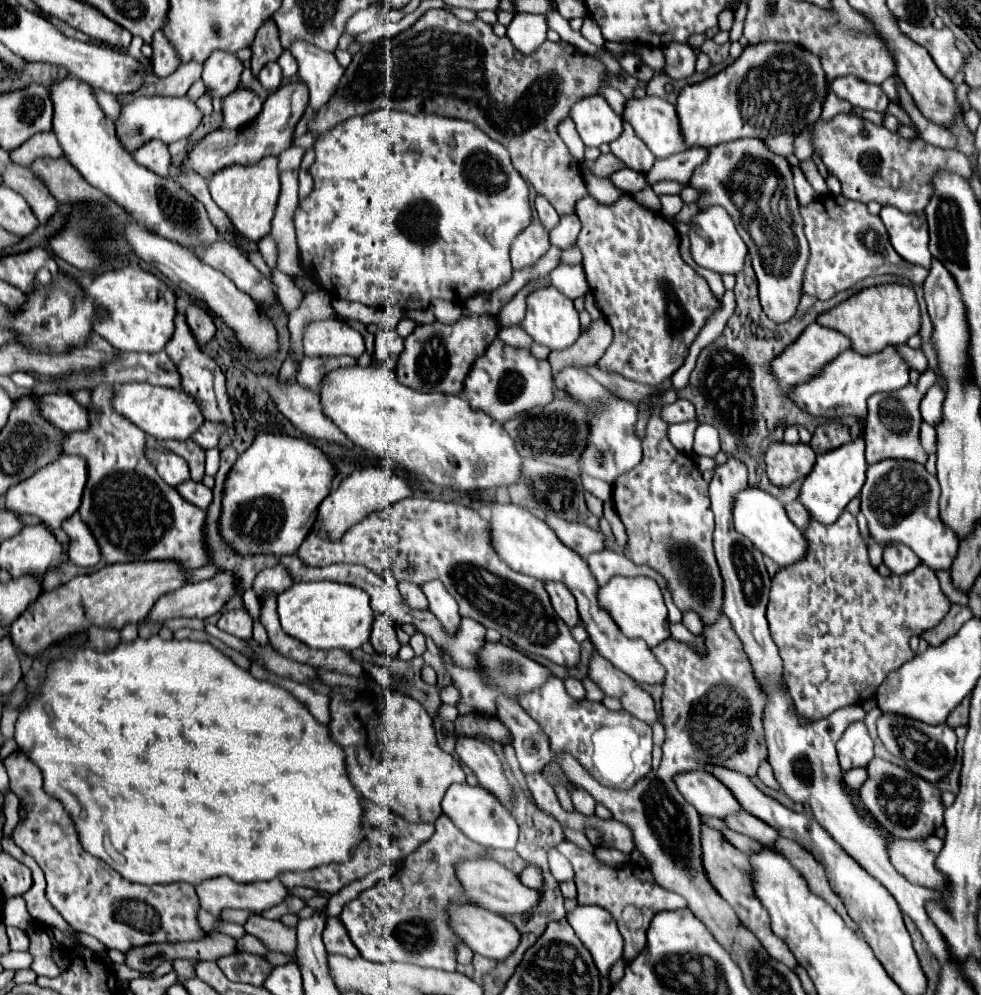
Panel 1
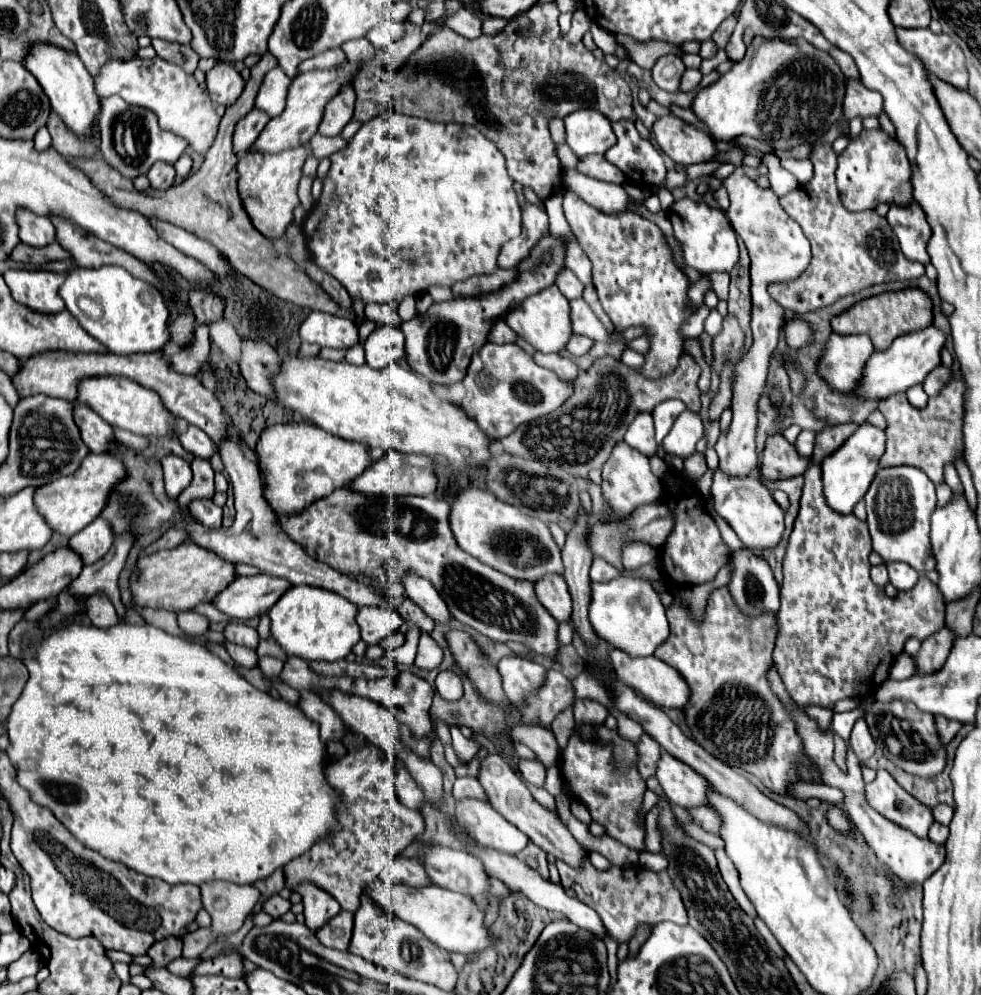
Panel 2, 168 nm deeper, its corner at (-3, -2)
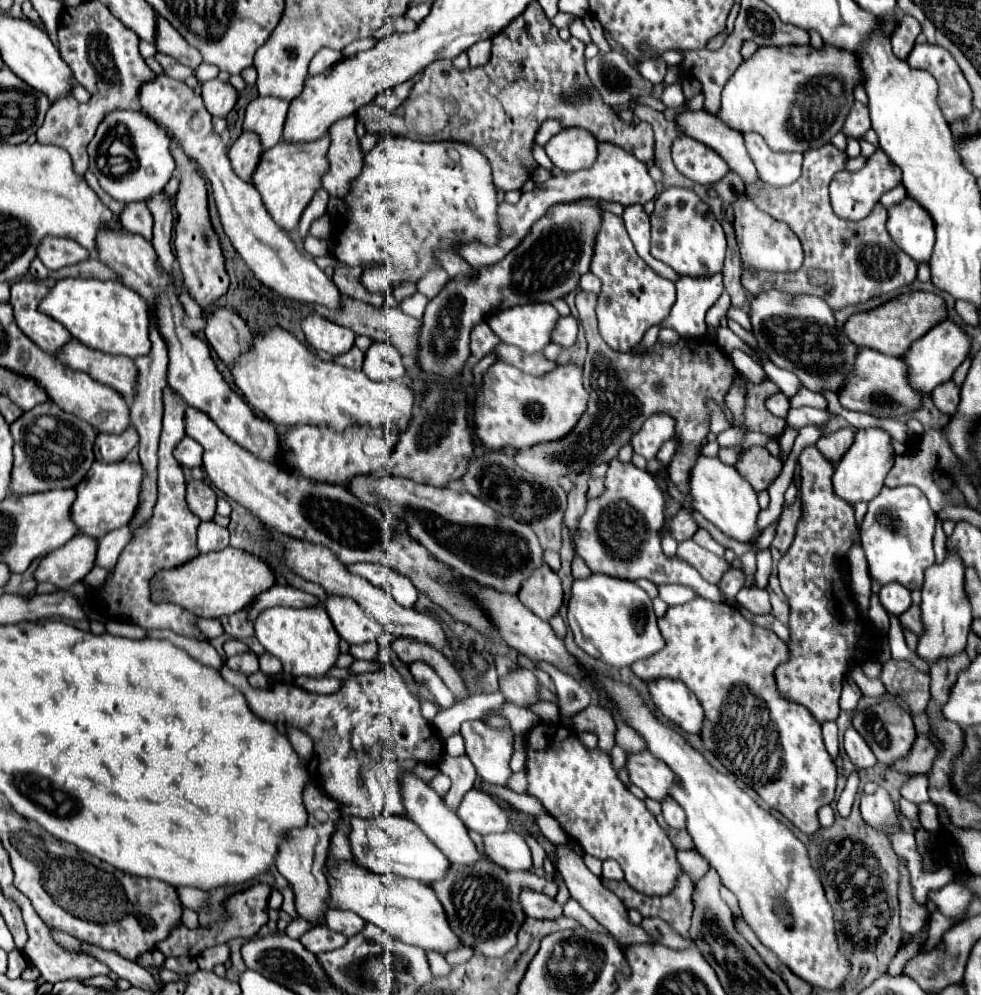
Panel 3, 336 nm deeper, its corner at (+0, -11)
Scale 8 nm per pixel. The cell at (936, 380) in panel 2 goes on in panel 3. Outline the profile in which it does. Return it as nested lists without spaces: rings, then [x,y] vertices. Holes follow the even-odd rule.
[[[946,381],[932,391],[932,399],[942,413],[954,415],[956,407],[960,403],[960,387],[954,381]]]

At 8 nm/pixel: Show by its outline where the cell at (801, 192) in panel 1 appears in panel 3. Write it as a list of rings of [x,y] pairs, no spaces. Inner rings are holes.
[[[684,111],[676,113],[676,123],[682,135],[692,137],[718,151],[728,161],[732,171],[736,171],[742,177],[744,183],[756,183],[760,179],[744,147],[742,133],[730,129],[718,117],[712,117],[706,111],[696,111],[696,113]]]

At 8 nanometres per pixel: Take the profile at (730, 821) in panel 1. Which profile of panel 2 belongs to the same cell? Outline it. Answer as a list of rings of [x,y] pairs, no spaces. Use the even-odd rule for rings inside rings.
[[[693,808],[689,810],[695,818],[695,824],[699,824],[707,832],[717,832],[721,828],[721,818],[717,818],[713,808]]]

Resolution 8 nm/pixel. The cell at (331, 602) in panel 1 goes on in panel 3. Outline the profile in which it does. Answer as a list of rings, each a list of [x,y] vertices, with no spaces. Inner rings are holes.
[[[324,605],[306,607],[306,609],[290,609],[290,607],[274,607],[260,611],[254,619],[254,635],[260,645],[278,657],[284,665],[284,673],[290,675],[306,675],[306,677],[322,677],[336,663],[338,657],[338,633],[330,623],[330,617]]]

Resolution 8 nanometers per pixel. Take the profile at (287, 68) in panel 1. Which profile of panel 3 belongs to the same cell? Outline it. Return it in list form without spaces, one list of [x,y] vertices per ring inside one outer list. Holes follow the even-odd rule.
[[[322,49],[314,55],[312,63],[310,63],[310,75],[318,75],[318,73],[324,73],[326,69],[330,69],[334,63],[338,63],[342,59],[342,53],[340,51],[334,51],[334,49]]]

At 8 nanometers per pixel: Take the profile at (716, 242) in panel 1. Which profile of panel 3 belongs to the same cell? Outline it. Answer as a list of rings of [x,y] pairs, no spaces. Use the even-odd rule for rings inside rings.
[[[670,187],[664,189],[658,197],[656,197],[656,207],[650,215],[650,253],[652,257],[664,261],[666,265],[670,265],[676,273],[680,275],[714,275],[722,271],[722,263],[724,263],[724,255],[726,255],[726,237],[722,231],[722,225],[718,223],[718,219],[714,217],[712,209],[690,189],[682,189],[682,187]]]

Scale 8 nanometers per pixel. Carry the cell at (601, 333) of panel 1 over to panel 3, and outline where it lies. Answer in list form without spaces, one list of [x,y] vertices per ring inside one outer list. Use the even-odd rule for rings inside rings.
[[[722,273],[706,277],[680,277],[676,281],[678,299],[670,311],[670,317],[662,321],[662,327],[672,327],[684,339],[694,339],[706,333],[704,315],[718,301],[724,291]]]

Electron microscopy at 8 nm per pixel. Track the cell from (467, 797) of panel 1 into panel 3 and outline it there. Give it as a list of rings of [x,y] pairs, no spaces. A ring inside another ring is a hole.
[[[512,831],[486,835],[484,847],[488,857],[508,871],[526,871],[532,867],[532,855],[528,845],[520,835]]]

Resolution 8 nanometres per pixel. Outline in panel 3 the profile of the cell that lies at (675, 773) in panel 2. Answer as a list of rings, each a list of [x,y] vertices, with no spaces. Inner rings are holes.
[[[628,753],[626,771],[630,783],[640,787],[646,797],[662,801],[668,793],[666,789],[674,783],[674,773],[662,761],[654,759],[650,753]]]

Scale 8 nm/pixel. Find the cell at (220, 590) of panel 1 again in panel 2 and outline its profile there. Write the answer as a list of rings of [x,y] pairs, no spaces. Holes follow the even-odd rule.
[[[267,574],[257,576],[237,576],[227,590],[221,590],[213,598],[213,606],[231,618],[253,618],[269,610],[289,588],[285,578],[275,578]]]

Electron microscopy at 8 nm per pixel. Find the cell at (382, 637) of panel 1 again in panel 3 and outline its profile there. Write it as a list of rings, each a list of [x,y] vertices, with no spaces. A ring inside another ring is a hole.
[[[328,595],[324,605],[338,635],[350,645],[376,641],[376,637],[382,633],[382,627],[372,617],[368,617],[362,607],[352,599]]]

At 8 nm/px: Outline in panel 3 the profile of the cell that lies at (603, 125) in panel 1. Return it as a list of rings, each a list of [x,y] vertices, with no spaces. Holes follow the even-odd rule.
[[[560,129],[544,147],[546,155],[564,173],[590,167],[598,157],[598,141],[582,129]]]

